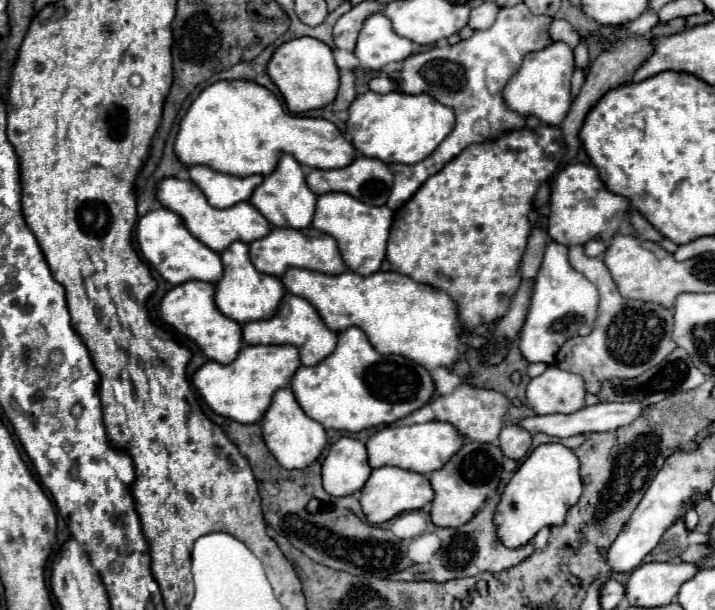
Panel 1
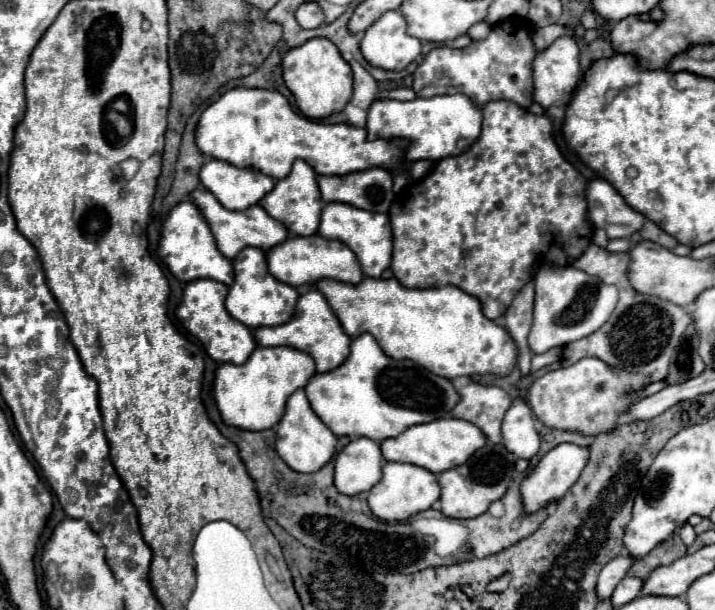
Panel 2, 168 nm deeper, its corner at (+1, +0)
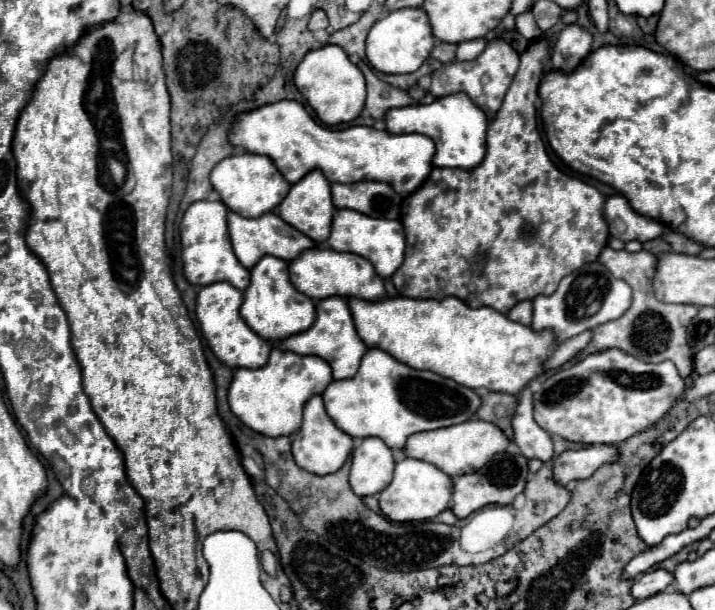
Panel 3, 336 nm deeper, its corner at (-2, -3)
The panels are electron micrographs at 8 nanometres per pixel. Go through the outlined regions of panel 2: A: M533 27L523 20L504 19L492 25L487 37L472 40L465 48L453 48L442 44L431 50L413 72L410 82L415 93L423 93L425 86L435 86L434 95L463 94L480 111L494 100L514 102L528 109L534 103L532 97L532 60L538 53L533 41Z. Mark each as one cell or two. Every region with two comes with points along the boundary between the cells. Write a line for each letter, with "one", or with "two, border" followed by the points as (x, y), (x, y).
A: one

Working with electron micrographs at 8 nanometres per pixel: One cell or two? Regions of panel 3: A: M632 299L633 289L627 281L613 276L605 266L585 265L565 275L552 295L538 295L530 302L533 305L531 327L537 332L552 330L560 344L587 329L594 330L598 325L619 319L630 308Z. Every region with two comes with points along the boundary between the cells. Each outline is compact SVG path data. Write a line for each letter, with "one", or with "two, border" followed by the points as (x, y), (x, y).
A: one

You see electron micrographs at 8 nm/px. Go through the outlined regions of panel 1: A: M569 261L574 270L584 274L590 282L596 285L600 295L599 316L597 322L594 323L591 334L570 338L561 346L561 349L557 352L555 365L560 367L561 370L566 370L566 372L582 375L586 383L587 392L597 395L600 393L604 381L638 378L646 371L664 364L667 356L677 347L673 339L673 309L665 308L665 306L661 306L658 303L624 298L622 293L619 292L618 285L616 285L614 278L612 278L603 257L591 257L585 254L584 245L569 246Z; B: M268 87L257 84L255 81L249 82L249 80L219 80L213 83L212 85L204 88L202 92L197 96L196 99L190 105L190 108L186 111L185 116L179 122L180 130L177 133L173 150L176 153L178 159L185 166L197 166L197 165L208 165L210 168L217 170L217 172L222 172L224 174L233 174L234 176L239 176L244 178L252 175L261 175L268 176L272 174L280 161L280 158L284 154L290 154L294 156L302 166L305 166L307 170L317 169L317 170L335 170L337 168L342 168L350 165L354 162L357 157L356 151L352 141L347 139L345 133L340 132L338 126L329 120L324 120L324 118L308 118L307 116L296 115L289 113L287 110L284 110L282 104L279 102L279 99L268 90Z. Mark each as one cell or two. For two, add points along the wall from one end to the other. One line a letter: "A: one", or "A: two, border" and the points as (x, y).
A: one
B: one

